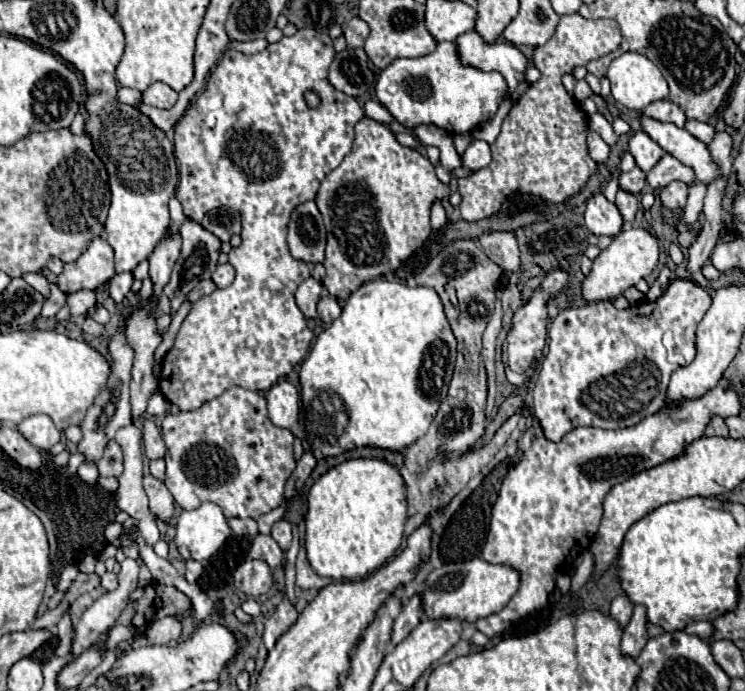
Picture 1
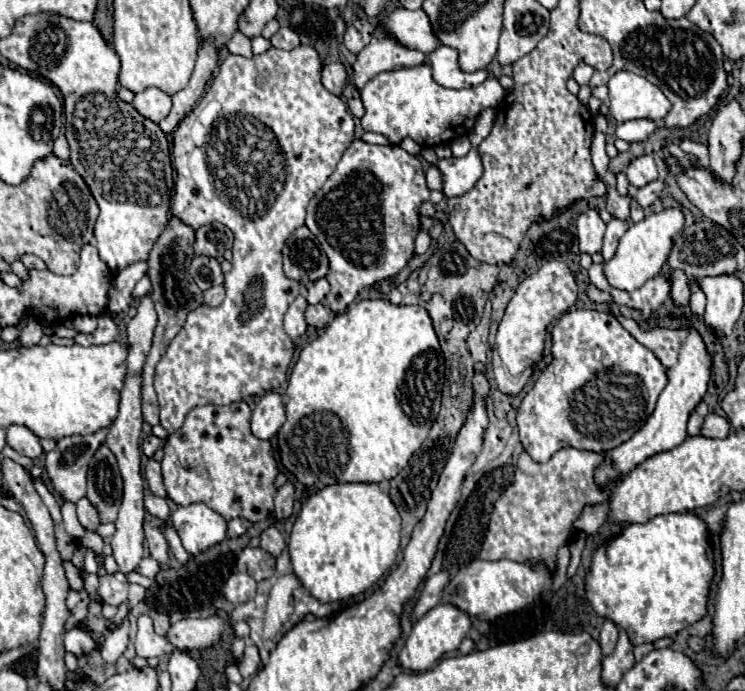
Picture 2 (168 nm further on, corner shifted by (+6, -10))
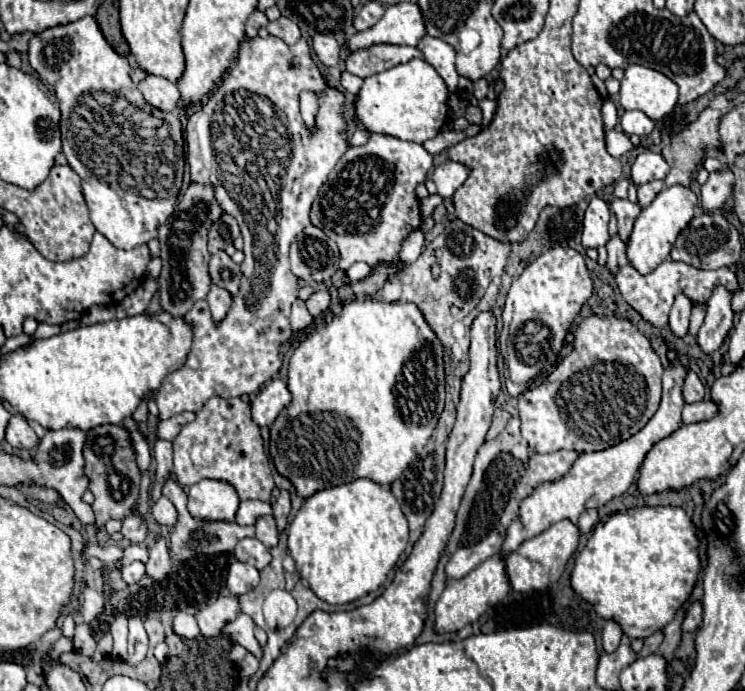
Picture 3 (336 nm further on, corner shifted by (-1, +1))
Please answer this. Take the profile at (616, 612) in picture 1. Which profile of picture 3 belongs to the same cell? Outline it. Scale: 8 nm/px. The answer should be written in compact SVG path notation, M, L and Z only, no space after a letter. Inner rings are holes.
M606 621L604 625L604 633L602 633L602 647L606 653L612 653L618 649L622 639L622 629L616 621Z

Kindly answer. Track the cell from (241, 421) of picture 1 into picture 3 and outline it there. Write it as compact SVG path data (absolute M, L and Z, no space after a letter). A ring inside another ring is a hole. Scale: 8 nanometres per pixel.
M214 395L196 413L196 419L182 427L182 431L172 441L172 445L174 445L174 469L172 471L182 487L190 487L190 485L198 483L200 479L218 479L218 481L230 481L230 485L234 485L240 501L246 501L246 499L268 501L270 499L270 493L274 489L272 467L264 453L264 441L260 435L260 427L254 425L254 421L250 417L248 401L244 401L240 397L224 399L224 397ZM196 443L214 445L214 449L210 449L214 453L204 455L208 459L208 465L194 465L190 451L192 451L192 445L196 445Z

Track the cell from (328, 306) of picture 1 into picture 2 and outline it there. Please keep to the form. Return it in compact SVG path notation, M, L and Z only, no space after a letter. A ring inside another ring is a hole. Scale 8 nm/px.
M315 304L315 306L307 306L305 310L305 320L309 326L313 328L325 328L329 322L329 312L323 304Z

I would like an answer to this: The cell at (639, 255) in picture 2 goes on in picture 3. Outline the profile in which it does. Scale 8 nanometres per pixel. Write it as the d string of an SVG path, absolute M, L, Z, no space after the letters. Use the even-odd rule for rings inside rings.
M674 185L674 187L662 189L662 193L658 193L658 197L646 209L642 209L638 219L634 221L634 229L626 243L626 257L628 257L630 265L634 269L638 269L638 273L642 273L642 275L652 273L670 255L678 233L694 217L696 205L698 205L698 197L690 189Z

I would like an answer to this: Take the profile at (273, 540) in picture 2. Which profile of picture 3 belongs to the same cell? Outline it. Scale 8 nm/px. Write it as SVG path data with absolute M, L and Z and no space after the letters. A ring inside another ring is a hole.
M266 515L266 517L260 517L256 521L256 539L260 539L266 547L276 547L278 545L278 527L276 527L276 521L272 515Z

